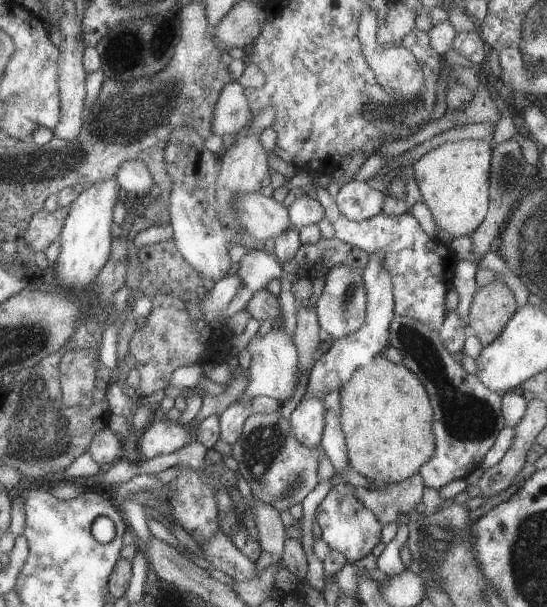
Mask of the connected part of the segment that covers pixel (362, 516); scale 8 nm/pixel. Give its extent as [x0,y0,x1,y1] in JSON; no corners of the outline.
[316,482,383,561]

